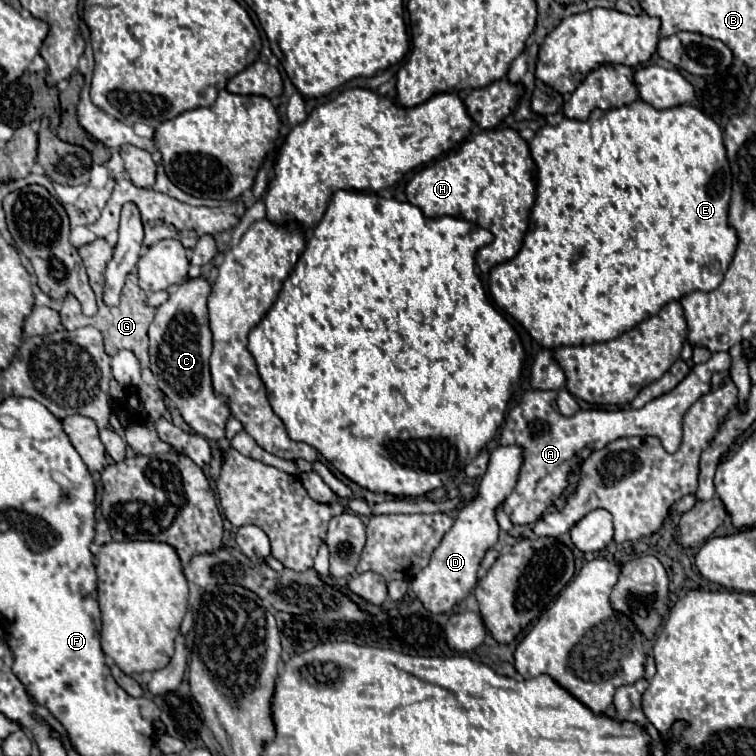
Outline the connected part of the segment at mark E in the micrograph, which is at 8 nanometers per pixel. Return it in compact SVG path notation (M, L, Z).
M635 100L623 108L613 110L593 110L589 120L569 120L565 118L557 128L543 126L533 142L529 144L531 156L535 164L539 164L539 180L537 180L537 200L531 210L529 230L525 234L523 246L519 254L513 260L507 260L495 268L491 268L489 274L489 292L495 300L495 304L515 318L541 346L545 348L559 348L559 346L577 346L577 344L595 344L595 342L607 342L617 338L619 334L631 330L639 322L643 322L649 316L655 316L665 304L673 300L681 300L685 294L695 290L715 290L723 274L727 272L735 248L737 248L737 232L733 226L729 226L729 202L732 193L732 174L725 154L723 134L717 122L709 116L705 116L701 110L681 104L667 110L655 110L651 104L643 100Z

